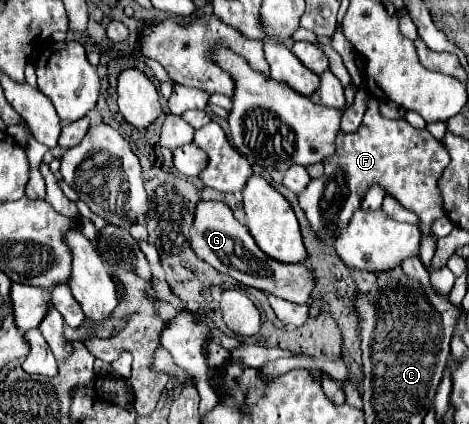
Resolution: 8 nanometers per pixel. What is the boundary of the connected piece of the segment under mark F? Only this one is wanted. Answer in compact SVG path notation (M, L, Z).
M372 97L368 101L367 110L358 131L356 133L342 133L342 131L338 133L336 153L330 157L324 157L324 161L322 161L324 163L324 177L312 179L306 185L306 189L298 195L300 207L304 209L306 217L310 219L310 225L318 233L318 237L322 241L332 241L336 231L346 227L346 223L350 221L356 207L360 207L360 201L364 199L366 191L374 183L380 183L386 193L394 195L404 207L408 207L410 211L414 211L420 217L420 231L424 235L432 235L432 231L430 231L432 221L438 217L444 217L442 197L438 191L438 179L440 179L440 173L444 171L444 167L448 165L448 161L450 161L450 157L448 157L446 149L442 147L442 143L436 141L426 129L414 129L404 119L382 117L378 108L378 100Z

